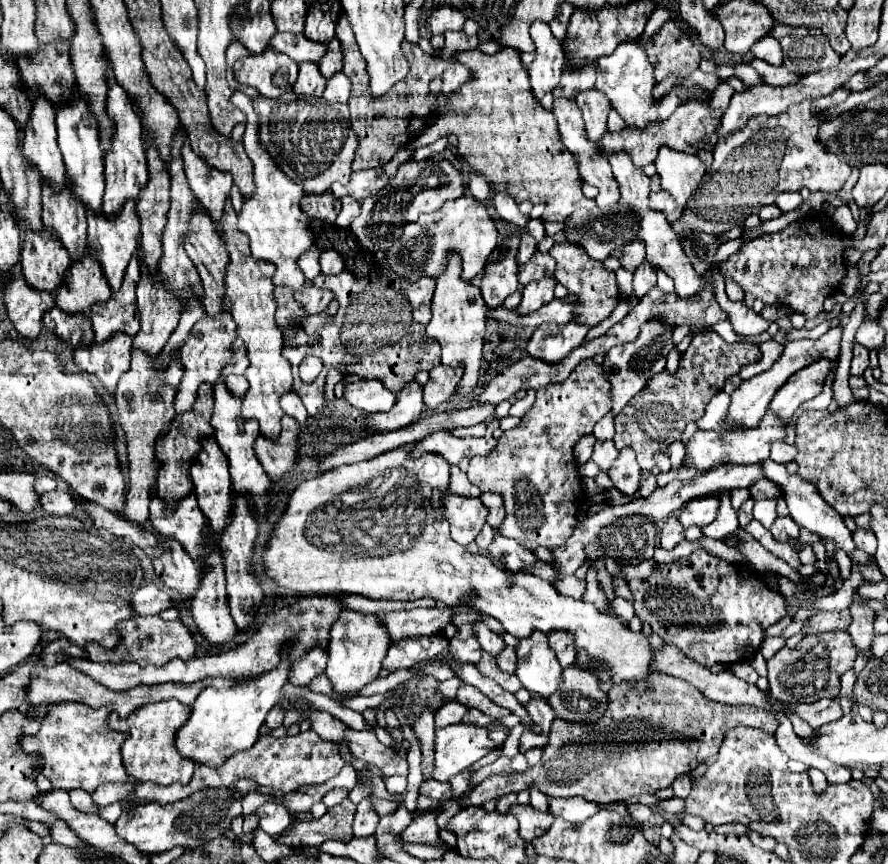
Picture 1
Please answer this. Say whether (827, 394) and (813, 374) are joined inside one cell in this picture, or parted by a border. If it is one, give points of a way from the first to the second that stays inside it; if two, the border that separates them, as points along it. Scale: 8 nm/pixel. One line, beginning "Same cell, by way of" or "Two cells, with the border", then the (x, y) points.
Two cells, with the border (790, 425), (791, 418), (798, 407), (823, 392), (826, 378), (832, 373), (836, 361)

